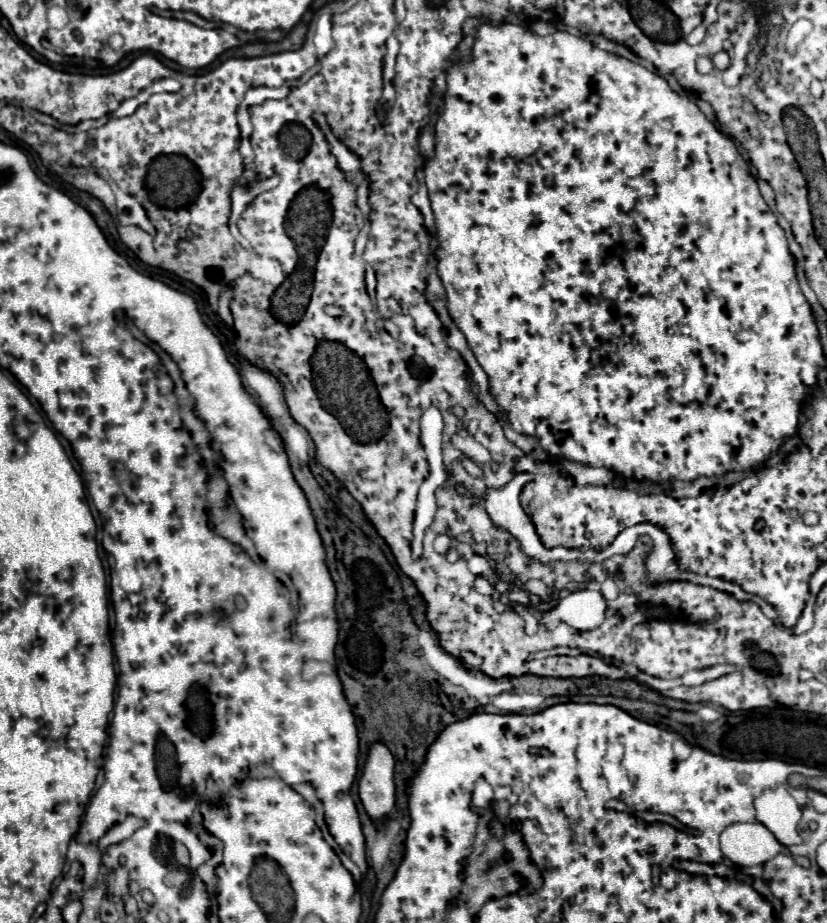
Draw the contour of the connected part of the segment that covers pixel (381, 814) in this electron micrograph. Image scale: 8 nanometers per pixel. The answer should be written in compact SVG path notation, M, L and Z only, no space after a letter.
M374 742L358 782L360 800L374 820L384 820L394 808L394 792L394 756L382 742Z

